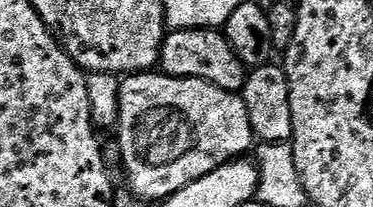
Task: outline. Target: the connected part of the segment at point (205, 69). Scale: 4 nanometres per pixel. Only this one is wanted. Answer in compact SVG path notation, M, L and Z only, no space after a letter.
M193 27L187 31L171 30L162 41L160 52L160 71L177 79L199 79L208 81L225 91L241 92L246 86L248 68L242 64L240 57L228 45L225 34L218 29Z

